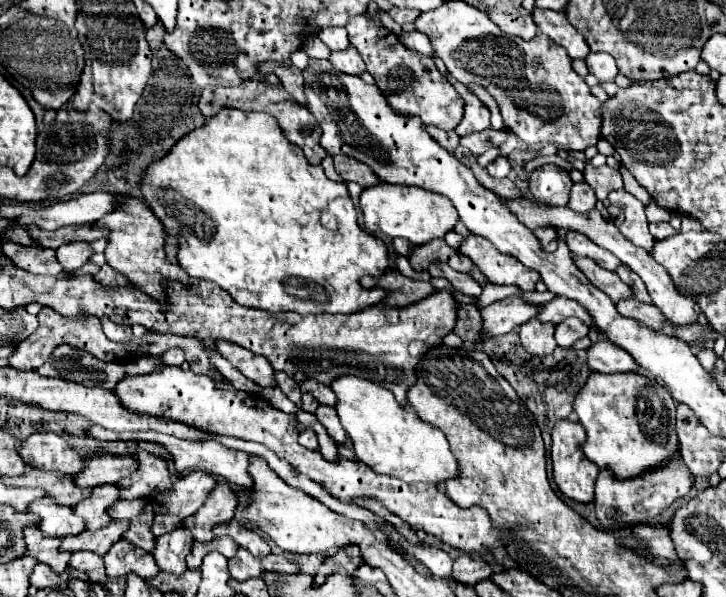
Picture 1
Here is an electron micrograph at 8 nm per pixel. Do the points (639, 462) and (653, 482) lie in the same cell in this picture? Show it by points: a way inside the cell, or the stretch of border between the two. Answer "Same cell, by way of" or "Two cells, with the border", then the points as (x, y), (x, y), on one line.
Two cells, with the border (618, 480), (630, 480), (634, 477), (641, 477), (643, 474), (654, 471), (654, 469), (662, 468), (670, 460), (670, 458)

